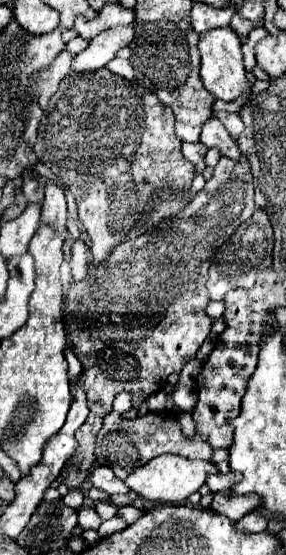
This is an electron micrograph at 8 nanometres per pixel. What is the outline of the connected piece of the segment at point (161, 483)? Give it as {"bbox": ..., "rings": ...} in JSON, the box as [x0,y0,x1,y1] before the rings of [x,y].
{"bbox":[124,454,216,504],"rings":[[[162,454],[160,458],[150,460],[146,466],[140,466],[134,470],[124,482],[130,490],[134,490],[140,498],[154,502],[154,504],[180,504],[184,502],[192,492],[198,492],[198,488],[206,482],[208,474],[214,474],[216,466],[212,462],[202,460],[190,460],[176,454]]]}

